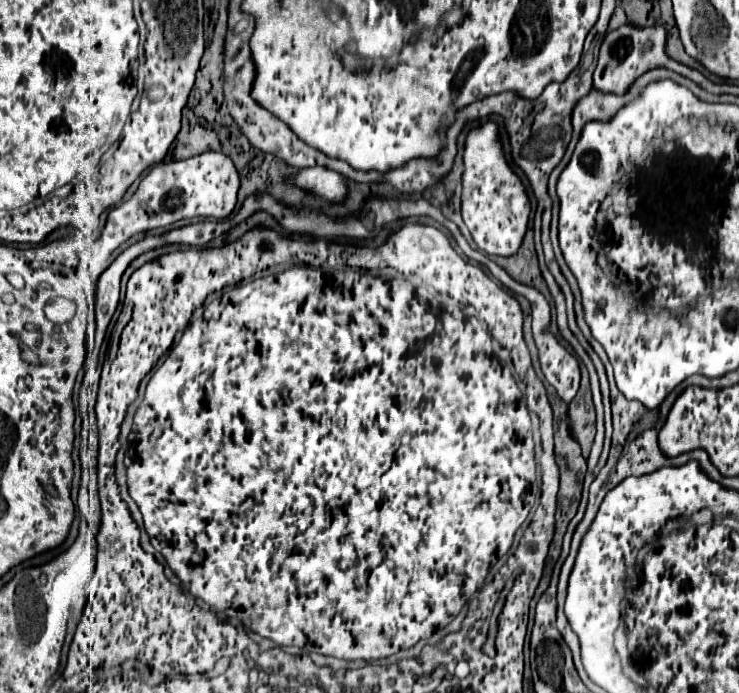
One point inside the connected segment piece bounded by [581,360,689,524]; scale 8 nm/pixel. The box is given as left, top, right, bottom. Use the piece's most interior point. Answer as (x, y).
(634, 452)

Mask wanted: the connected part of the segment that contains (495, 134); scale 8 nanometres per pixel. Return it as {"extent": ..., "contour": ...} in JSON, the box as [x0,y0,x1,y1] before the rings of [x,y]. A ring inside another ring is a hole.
{"extent":[463,122,531,256],"contour":[[[497,122],[477,126],[467,134],[463,164],[463,220],[477,248],[491,256],[513,256],[521,248],[527,232],[531,202],[525,184],[505,160]]]}

